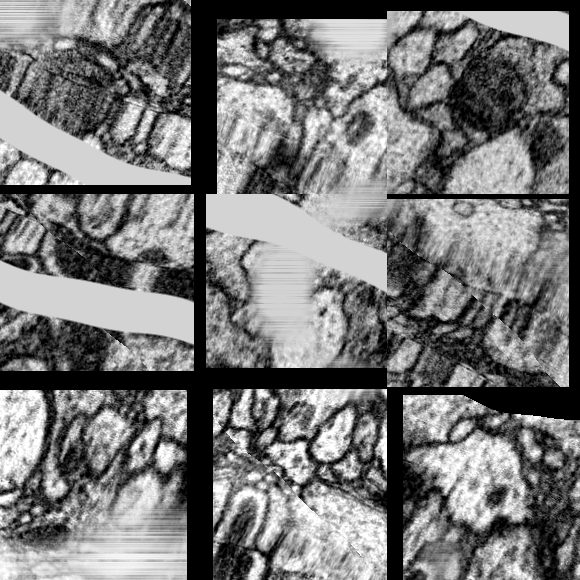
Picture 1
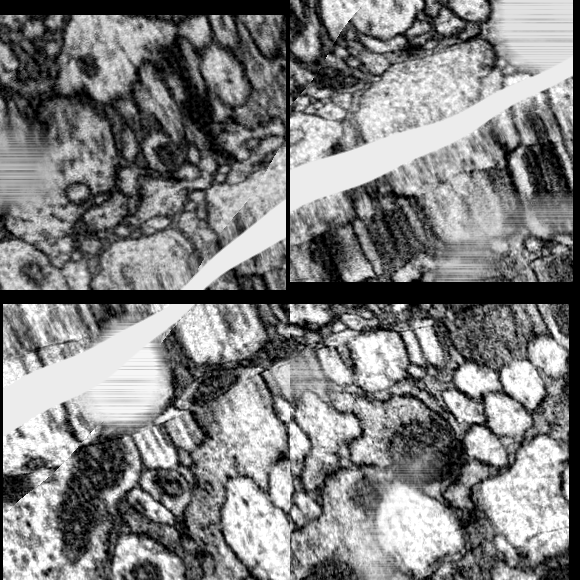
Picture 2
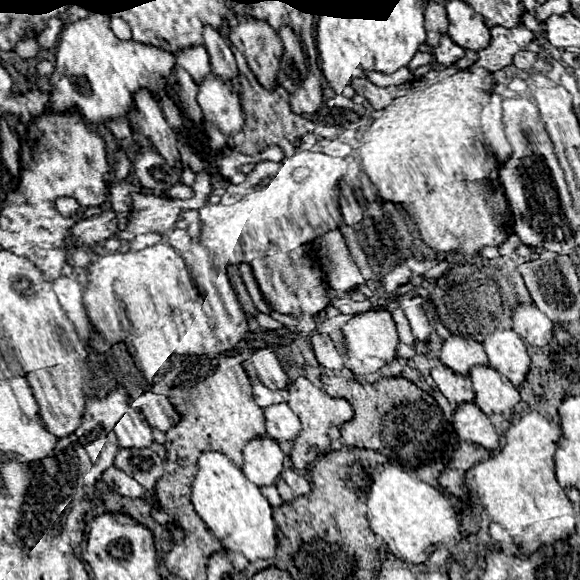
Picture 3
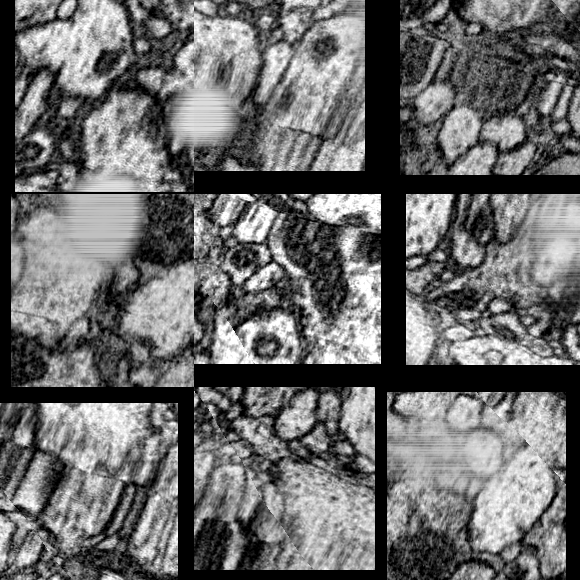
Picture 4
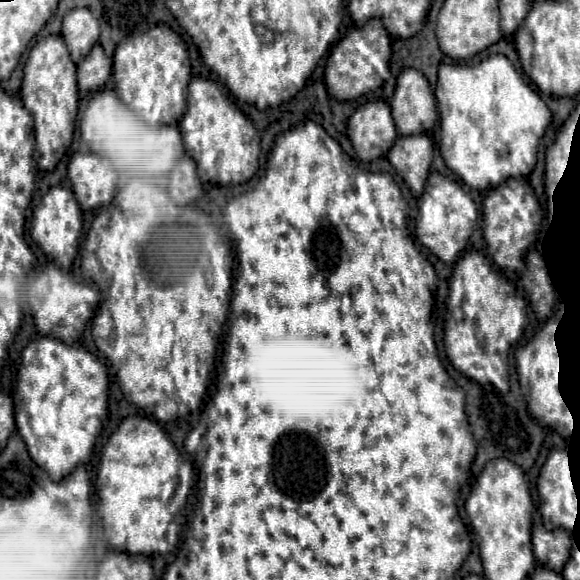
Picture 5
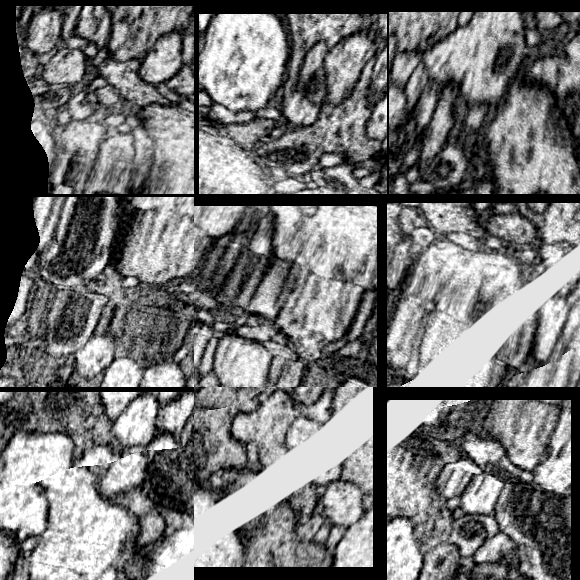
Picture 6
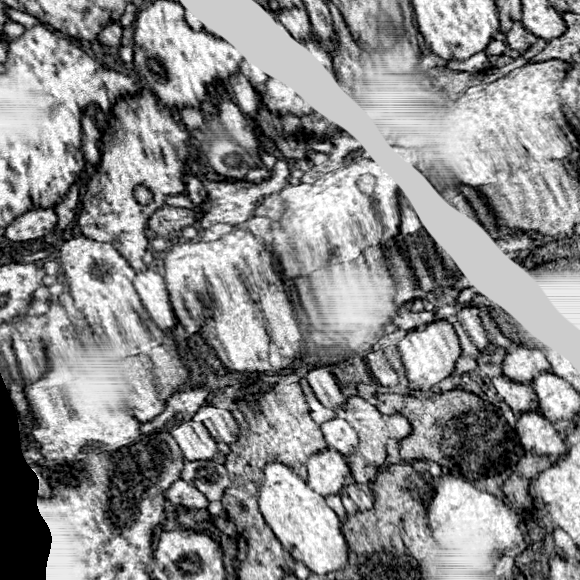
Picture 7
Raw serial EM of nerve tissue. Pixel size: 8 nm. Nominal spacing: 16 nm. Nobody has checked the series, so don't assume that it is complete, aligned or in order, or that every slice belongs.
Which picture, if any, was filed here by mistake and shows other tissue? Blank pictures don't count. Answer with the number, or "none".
5

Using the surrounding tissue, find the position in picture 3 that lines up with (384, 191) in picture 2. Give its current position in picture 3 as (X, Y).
(371, 196)

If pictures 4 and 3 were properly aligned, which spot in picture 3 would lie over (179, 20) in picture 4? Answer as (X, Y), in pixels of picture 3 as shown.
(9, 42)

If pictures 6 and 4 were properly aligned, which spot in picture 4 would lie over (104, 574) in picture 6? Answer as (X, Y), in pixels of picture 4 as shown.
(77, 323)

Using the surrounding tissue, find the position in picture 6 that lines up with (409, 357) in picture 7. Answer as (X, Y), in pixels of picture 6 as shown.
(261, 368)

